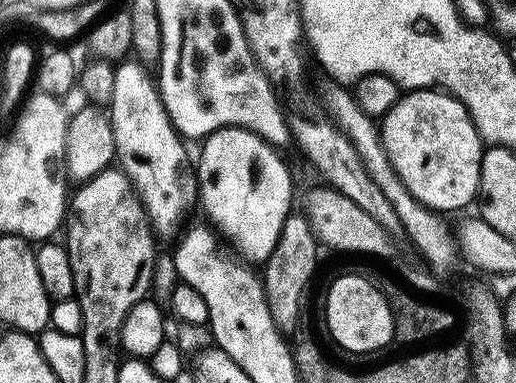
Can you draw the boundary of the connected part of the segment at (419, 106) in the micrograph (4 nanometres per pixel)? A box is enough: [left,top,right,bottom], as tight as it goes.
[379,90,482,213]

